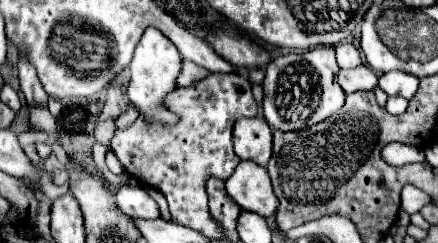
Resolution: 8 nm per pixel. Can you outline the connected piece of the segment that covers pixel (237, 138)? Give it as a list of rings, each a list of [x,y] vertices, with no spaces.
[[[239,118],[233,126],[233,146],[241,160],[267,166],[271,158],[271,128],[263,118]]]

